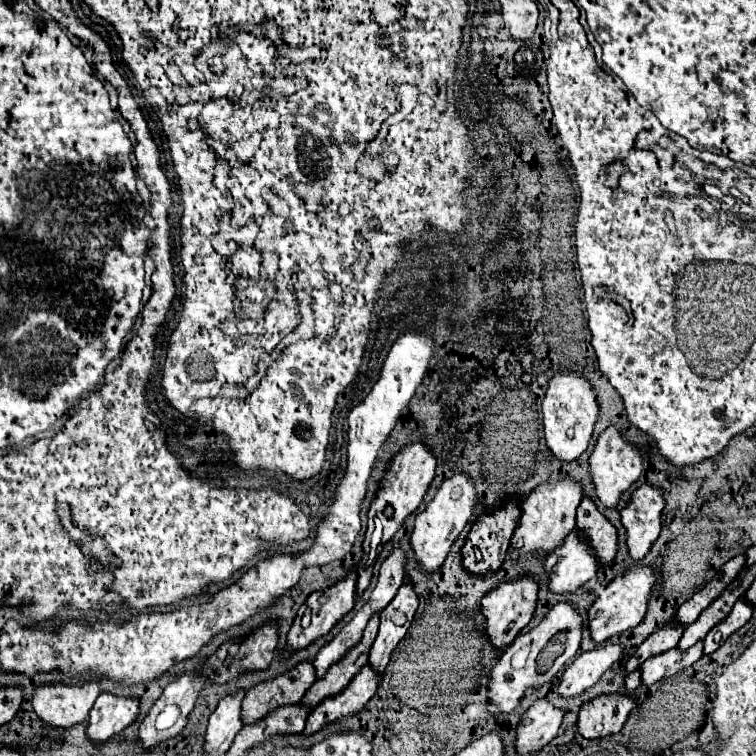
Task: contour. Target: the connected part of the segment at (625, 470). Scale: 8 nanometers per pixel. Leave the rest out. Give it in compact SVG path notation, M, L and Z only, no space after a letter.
M610 424L598 438L596 448L590 456L590 474L594 478L596 484L596 496L600 498L600 502L604 502L608 508L618 506L620 494L638 480L640 472L644 470L642 466L642 452L638 450L636 444L628 442L622 434L620 428L616 428L614 424Z

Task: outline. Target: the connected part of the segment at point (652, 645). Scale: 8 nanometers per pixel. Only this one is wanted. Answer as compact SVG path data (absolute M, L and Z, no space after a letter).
M668 622L668 624L664 624L662 628L658 628L658 630L656 630L654 634L650 634L650 636L644 640L644 644L636 650L640 662L648 660L650 656L662 654L662 652L678 646L678 640L680 640L682 632L684 632L684 624L672 624L672 622Z

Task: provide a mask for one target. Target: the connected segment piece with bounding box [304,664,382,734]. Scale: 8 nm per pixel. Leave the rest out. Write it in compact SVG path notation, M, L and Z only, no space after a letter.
M364 664L364 668L360 668L360 672L350 680L350 684L340 694L318 702L318 706L310 710L304 732L312 734L328 722L334 722L342 716L364 710L366 702L376 694L380 680L382 680L382 674L376 672L370 664Z

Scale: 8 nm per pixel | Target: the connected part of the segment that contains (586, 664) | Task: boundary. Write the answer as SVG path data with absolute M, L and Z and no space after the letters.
M604 642L604 644L598 644L594 650L578 654L576 660L564 670L558 692L562 696L582 694L586 688L598 682L606 670L610 670L618 660L622 660L624 648L626 648L624 644Z

